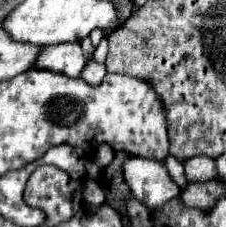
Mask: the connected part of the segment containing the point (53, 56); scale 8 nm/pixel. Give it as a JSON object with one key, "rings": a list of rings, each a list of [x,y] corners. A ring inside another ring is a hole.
{"rings":[[[59,43],[45,45],[35,57],[35,69],[47,69],[53,73],[63,73],[67,77],[79,77],[81,69],[87,65],[79,43]]]}

